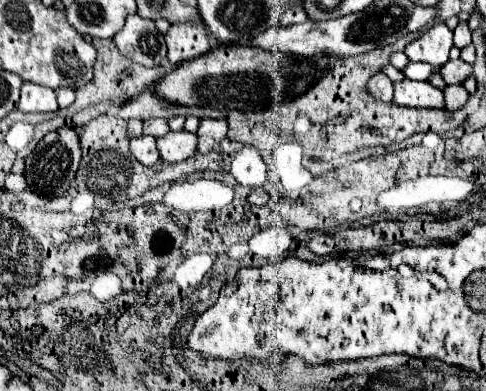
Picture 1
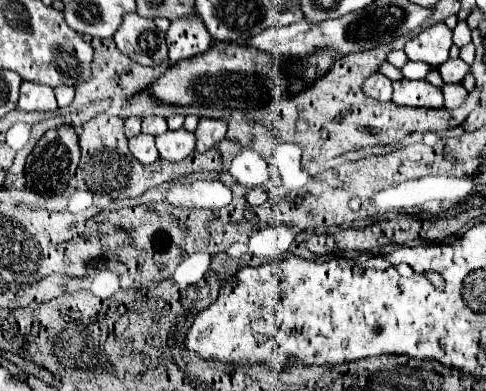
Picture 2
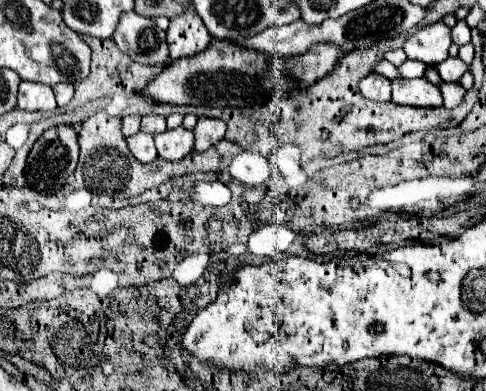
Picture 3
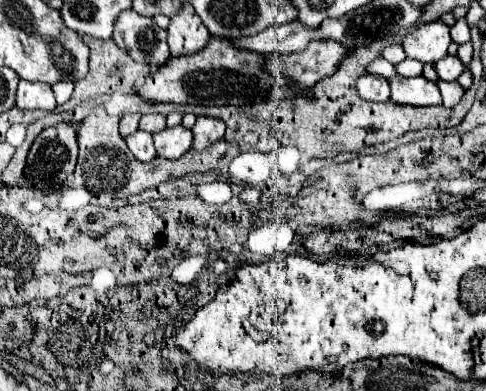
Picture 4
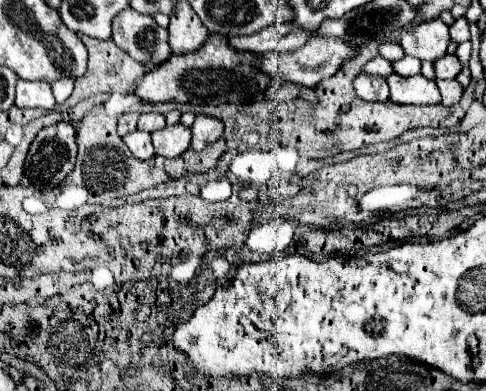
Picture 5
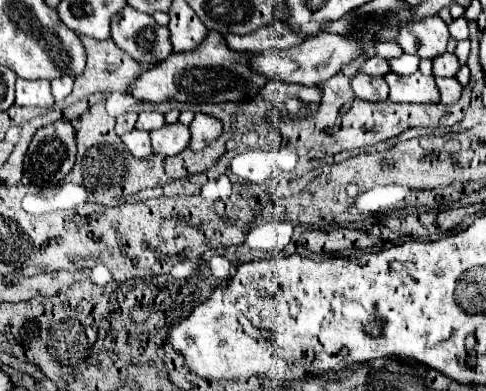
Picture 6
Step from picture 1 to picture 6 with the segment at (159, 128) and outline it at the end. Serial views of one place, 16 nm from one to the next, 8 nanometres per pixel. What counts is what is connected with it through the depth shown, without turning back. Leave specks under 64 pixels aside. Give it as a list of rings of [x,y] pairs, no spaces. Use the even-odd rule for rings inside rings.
[[[142,112],[138,122],[136,122],[136,128],[140,130],[146,130],[146,132],[152,132],[156,128],[162,128],[166,122],[164,122],[164,116],[158,114],[158,112]]]

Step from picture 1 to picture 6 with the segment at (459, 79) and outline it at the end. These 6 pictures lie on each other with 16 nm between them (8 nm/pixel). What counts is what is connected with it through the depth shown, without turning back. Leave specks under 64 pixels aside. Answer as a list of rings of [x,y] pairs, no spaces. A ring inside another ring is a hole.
[[[446,52],[444,56],[438,56],[432,64],[434,64],[434,76],[436,78],[454,78],[460,70],[458,58],[450,52]]]

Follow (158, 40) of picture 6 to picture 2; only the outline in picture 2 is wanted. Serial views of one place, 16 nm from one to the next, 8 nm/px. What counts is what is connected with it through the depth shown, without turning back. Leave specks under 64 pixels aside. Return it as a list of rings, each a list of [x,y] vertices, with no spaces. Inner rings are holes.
[[[138,14],[124,18],[114,42],[124,56],[142,66],[160,66],[168,58],[164,34],[156,28],[154,20],[144,20]]]

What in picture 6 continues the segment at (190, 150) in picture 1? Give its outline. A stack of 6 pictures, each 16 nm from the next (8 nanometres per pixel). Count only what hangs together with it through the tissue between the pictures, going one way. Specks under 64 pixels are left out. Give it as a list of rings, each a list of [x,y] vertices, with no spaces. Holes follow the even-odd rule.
[[[166,124],[164,128],[150,134],[154,152],[160,156],[178,156],[190,146],[190,130],[184,124]]]

